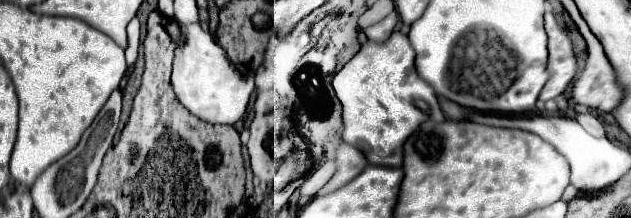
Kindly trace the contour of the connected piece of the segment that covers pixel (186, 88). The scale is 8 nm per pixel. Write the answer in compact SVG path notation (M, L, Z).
M199 23L193 24L179 24L181 36L183 36L183 43L179 44L175 49L175 60L173 60L173 76L171 76L171 84L173 90L177 94L177 100L197 118L201 118L203 122L209 124L235 124L245 116L247 110L247 102L249 96L255 88L253 84L253 74L245 76L229 62L225 50L213 40L213 36L209 32L203 32Z

